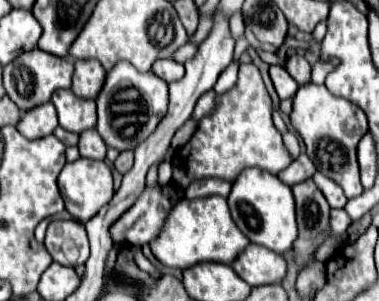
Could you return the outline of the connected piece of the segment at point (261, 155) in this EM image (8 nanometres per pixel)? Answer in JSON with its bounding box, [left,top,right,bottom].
[172,65,292,189]

